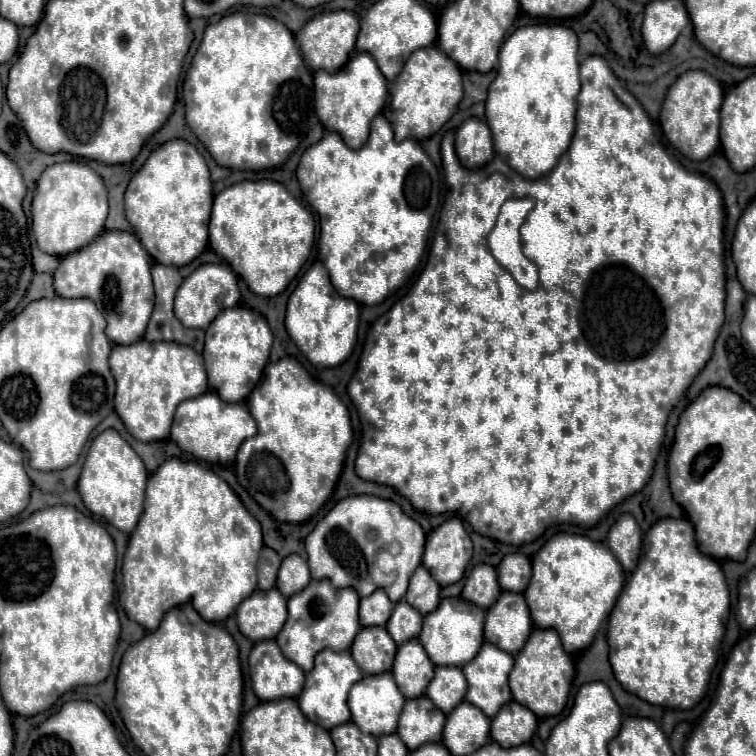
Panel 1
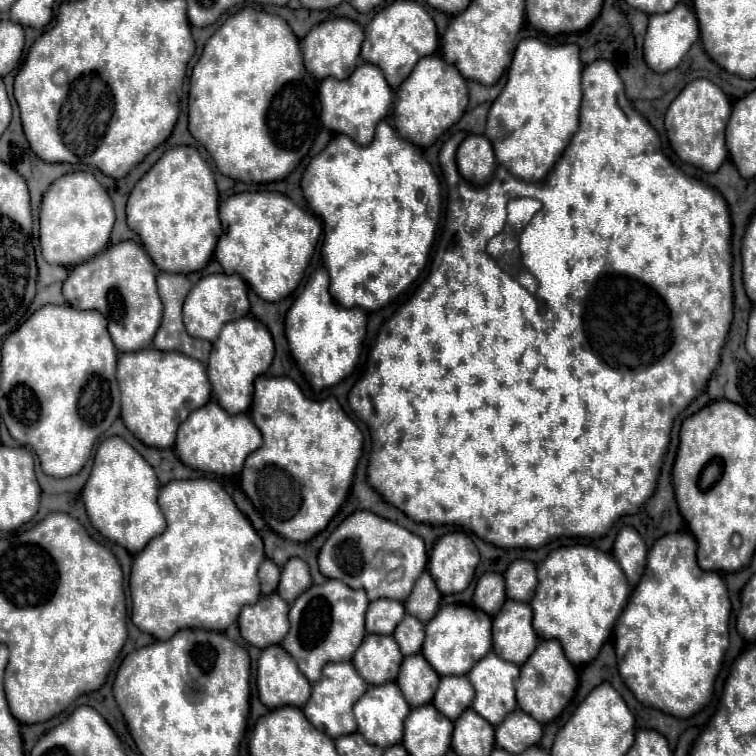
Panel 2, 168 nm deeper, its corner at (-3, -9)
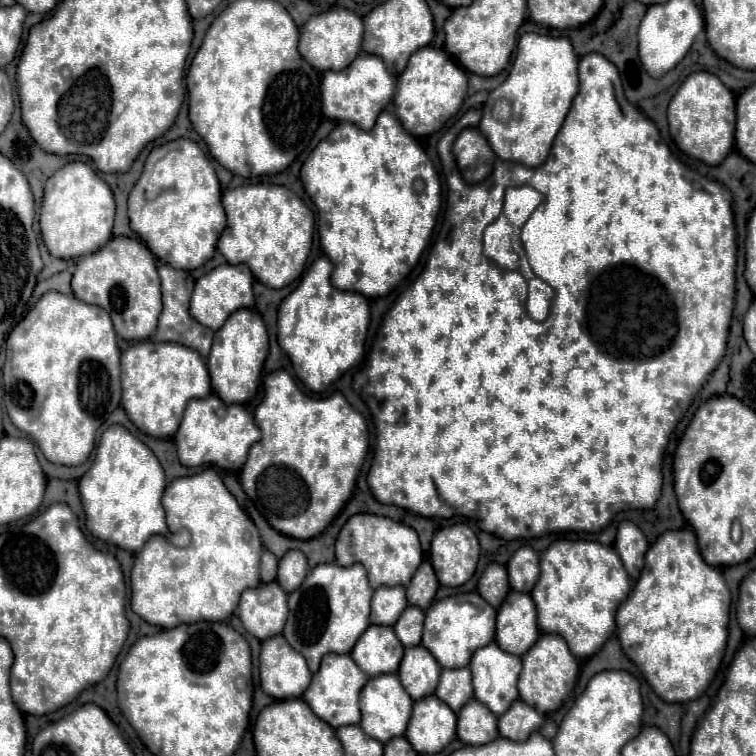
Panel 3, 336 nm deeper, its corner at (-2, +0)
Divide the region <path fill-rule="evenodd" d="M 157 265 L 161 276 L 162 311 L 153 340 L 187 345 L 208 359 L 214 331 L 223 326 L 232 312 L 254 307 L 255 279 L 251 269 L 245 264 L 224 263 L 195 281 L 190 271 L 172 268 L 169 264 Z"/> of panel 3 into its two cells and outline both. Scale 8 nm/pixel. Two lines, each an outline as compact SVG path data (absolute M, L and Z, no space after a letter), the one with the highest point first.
M224 263L216 266L196 280L190 301L191 316L206 328L219 330L232 312L254 307L254 281L251 269L245 264Z
M169 264L157 265L159 265L159 276L161 276L162 311L158 318L153 340L167 340L167 342L187 345L189 348L196 350L201 357L208 359L214 331L201 325L190 313L191 295L196 281L191 276L190 271L178 270L172 268Z

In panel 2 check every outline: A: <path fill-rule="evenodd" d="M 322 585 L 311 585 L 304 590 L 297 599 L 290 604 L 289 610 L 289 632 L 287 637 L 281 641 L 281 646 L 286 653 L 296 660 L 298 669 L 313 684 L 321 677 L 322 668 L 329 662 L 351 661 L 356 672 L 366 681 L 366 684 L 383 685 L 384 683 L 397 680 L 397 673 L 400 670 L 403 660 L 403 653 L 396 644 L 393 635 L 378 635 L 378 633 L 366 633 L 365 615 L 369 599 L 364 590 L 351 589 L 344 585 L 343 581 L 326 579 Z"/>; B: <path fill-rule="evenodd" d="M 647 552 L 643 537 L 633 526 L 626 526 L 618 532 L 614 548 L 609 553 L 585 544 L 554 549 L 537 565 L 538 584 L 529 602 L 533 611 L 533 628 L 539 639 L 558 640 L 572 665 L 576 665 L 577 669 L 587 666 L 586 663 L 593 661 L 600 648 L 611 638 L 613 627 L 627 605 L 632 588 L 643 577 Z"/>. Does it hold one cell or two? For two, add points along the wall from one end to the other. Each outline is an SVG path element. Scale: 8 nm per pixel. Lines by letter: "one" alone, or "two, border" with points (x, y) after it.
A: two, border (366, 633), (352, 654), (351, 660)
B: two, border (611, 552), (622, 570), (631, 588)

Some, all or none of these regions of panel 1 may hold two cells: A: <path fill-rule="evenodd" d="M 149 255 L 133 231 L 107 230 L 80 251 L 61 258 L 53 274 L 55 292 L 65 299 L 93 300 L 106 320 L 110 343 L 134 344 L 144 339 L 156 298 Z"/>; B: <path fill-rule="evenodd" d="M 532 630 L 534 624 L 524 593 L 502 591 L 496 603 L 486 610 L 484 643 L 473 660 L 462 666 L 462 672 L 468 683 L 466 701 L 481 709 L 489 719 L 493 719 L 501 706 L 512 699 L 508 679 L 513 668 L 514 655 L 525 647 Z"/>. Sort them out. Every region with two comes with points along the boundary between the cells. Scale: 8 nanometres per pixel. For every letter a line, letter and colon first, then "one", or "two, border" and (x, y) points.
A: one
B: two, border (484, 641), (489, 641), (513, 655)

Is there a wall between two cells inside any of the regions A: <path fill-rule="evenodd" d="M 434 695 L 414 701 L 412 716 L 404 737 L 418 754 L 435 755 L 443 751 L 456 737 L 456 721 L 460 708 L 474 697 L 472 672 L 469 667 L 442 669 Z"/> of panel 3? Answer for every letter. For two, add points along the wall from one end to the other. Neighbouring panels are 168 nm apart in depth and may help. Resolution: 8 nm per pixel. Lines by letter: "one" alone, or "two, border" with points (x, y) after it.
A: two, border (434, 695), (445, 704), (456, 714)

